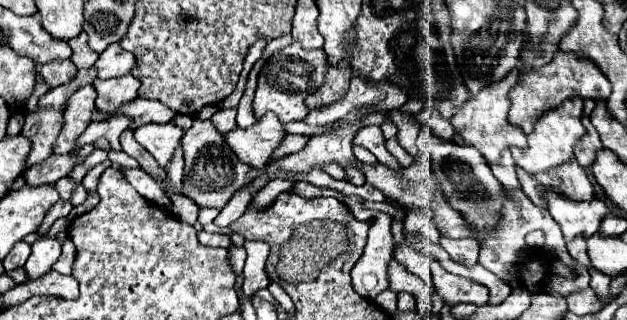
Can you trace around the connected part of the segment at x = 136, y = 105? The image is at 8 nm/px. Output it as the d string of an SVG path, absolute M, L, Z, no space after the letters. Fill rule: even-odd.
M135 98L135 102L129 102L129 106L121 106L121 110L117 110L117 114L101 114L97 108L93 110L93 120L91 122L101 122L101 120L109 120L113 116L127 116L131 120L131 130L137 130L143 124L167 124L173 122L175 112L169 110L165 104L155 102L155 100L145 100L145 98Z

